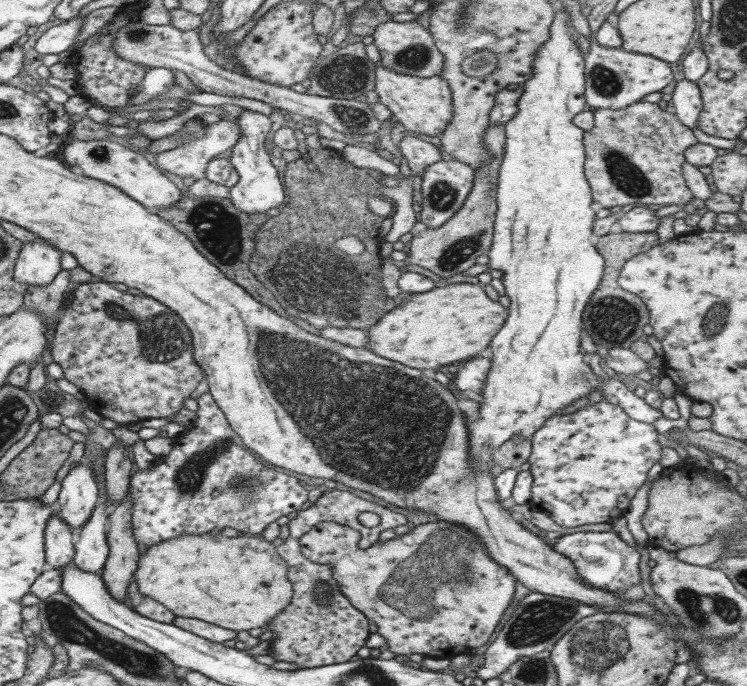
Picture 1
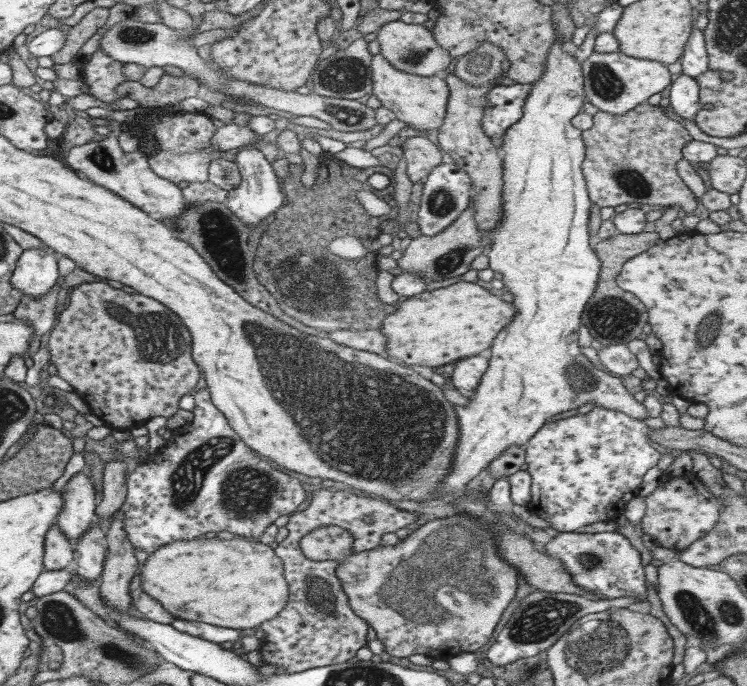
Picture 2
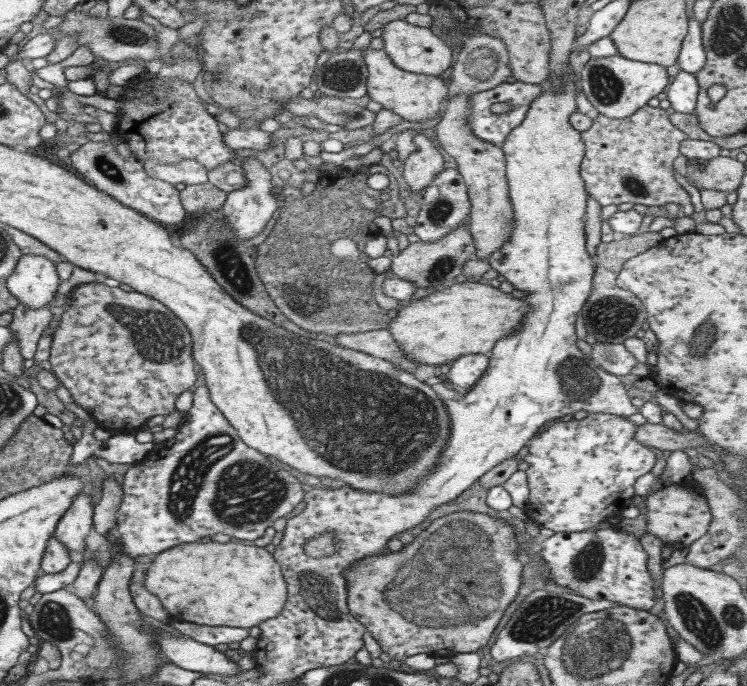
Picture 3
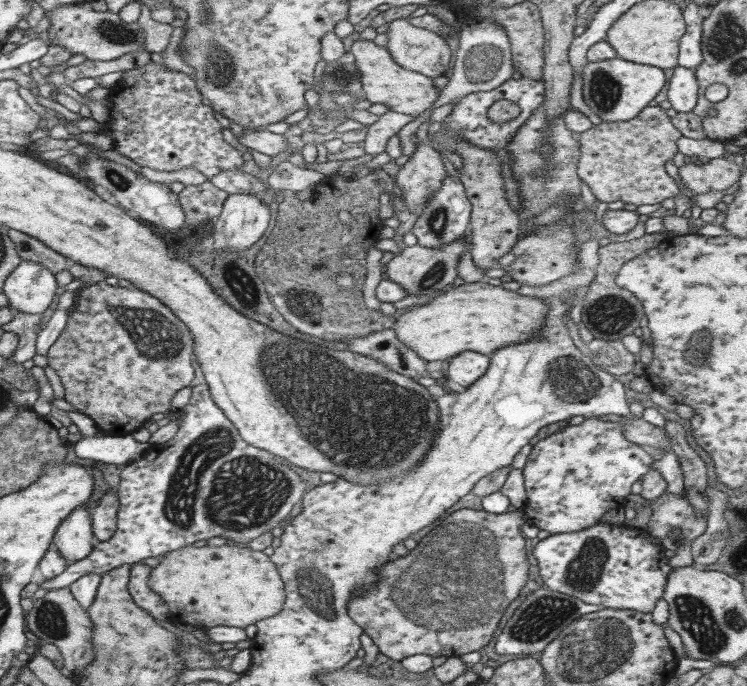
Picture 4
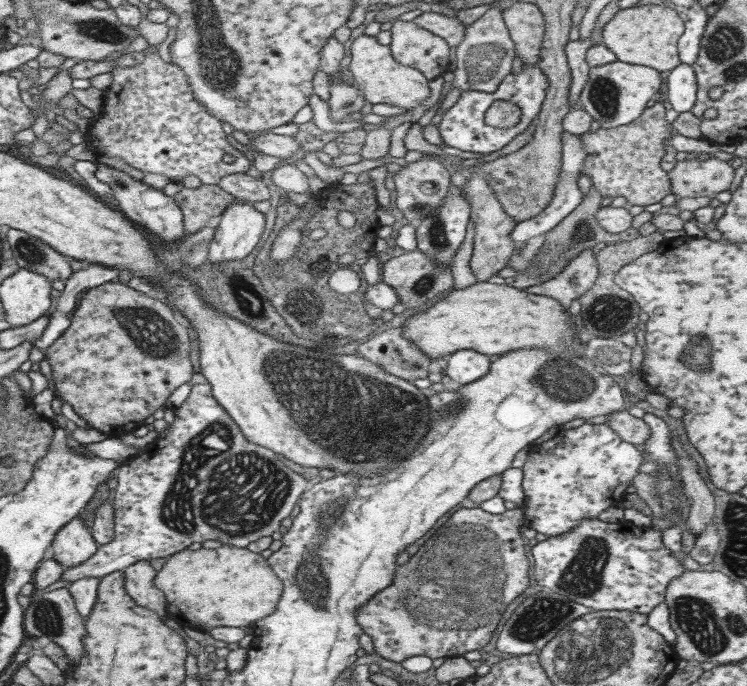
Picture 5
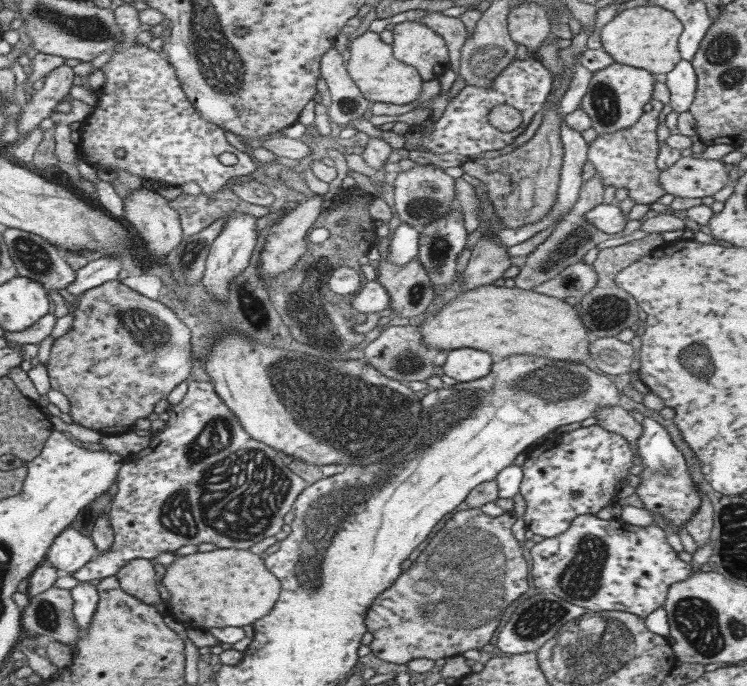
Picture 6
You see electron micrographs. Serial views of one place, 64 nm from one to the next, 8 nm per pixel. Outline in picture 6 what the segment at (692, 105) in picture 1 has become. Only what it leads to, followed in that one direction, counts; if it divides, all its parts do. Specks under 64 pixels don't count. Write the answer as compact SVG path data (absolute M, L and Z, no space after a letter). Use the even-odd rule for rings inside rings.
M680 59L666 76L672 110L678 113L688 111L697 92L697 74L691 61Z

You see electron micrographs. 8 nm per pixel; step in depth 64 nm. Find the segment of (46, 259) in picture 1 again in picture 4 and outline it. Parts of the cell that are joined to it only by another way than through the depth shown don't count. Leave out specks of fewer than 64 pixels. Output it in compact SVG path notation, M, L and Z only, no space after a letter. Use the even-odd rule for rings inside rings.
M20 261L6 277L4 293L12 312L44 314L56 296L56 275L42 263Z

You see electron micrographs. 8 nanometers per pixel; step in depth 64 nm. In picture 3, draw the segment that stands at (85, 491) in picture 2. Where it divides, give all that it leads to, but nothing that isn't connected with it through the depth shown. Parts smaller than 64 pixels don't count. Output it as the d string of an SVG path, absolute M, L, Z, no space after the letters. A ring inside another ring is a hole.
M89 489L86 493L78 493L74 497L72 505L58 521L58 526L53 534L56 539L60 539L68 547L70 554L72 552L85 554L88 549L86 536L90 534L90 530L94 526L93 512L95 507L88 491Z

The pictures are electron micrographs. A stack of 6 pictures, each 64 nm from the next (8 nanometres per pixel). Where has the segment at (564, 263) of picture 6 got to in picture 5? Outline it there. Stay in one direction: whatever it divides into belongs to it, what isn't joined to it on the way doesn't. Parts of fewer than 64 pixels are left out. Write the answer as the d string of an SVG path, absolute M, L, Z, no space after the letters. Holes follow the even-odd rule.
M592 186L590 192L588 192L586 196L583 196L582 202L580 202L580 204L578 204L567 217L564 217L552 230L545 234L545 241L534 257L536 263L538 263L538 267L540 267L540 272L536 272L534 276L530 276L530 274L526 275L526 272L516 275L512 287L525 289L526 287L540 284L544 282L544 280L556 276L556 274L562 272L564 267L566 267L572 259L576 258L580 252L596 246L598 242L608 243L609 241L618 242L618 240L628 242L637 239L639 237L639 232L636 228L630 227L628 230L624 230L624 232L612 234L606 232L606 230L600 226L594 214L598 212L602 199L602 194Z

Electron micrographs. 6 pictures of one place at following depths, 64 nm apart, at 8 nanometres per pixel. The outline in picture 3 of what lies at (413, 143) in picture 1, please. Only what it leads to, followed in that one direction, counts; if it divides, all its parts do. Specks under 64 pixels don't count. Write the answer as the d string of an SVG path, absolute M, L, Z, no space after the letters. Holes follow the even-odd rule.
M422 133L414 135L412 142L414 142L416 150L408 156L399 172L402 172L412 194L413 192L424 194L426 187L444 169L446 154Z

